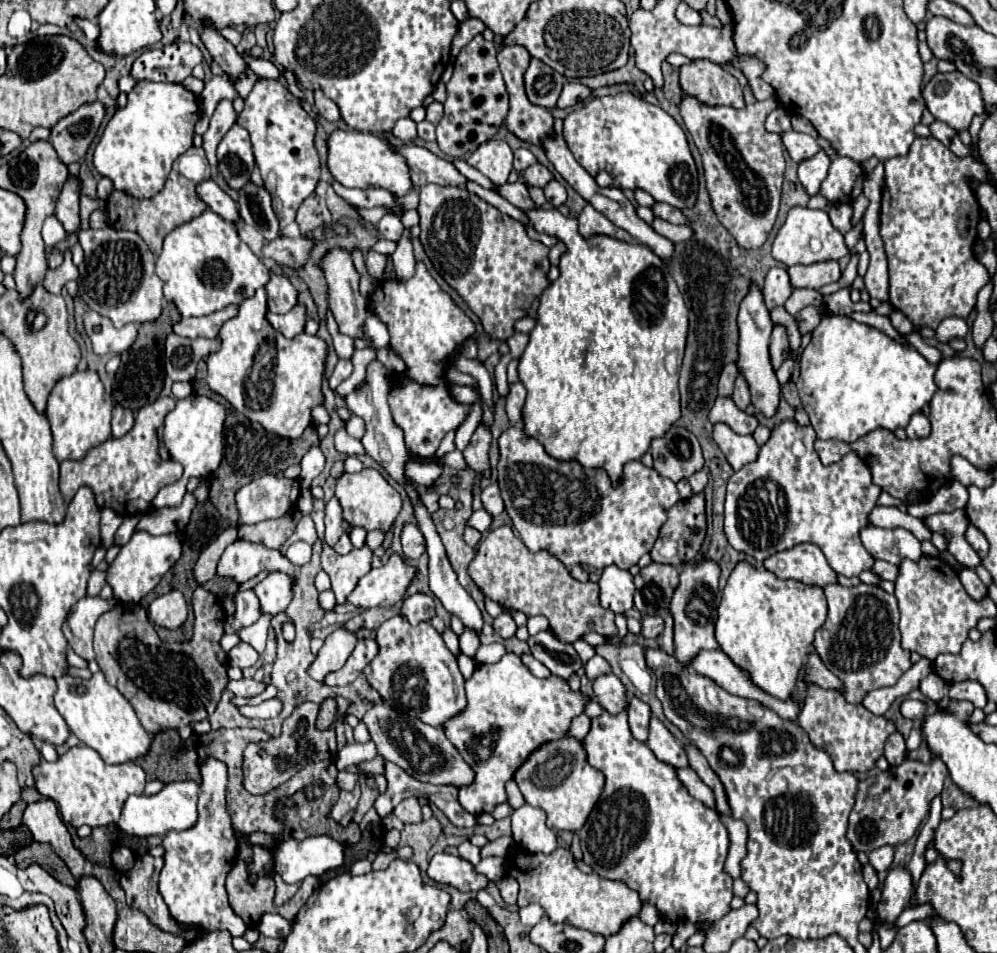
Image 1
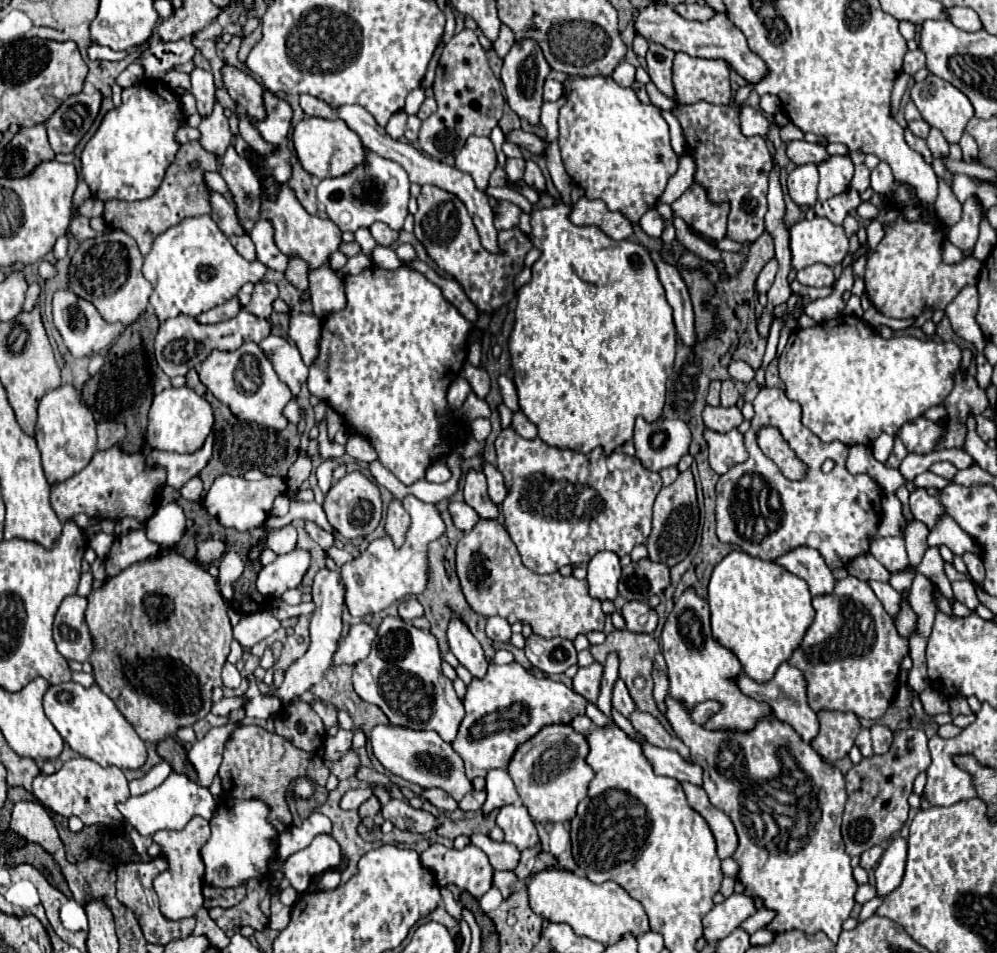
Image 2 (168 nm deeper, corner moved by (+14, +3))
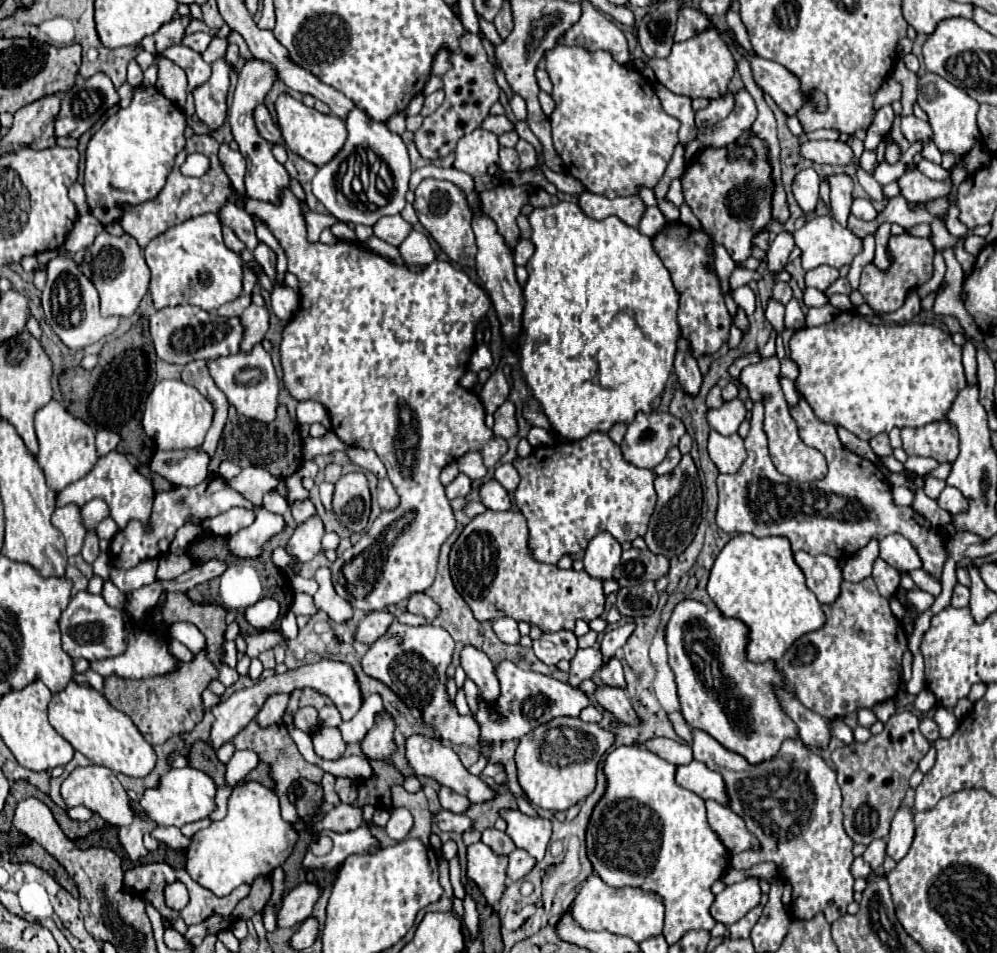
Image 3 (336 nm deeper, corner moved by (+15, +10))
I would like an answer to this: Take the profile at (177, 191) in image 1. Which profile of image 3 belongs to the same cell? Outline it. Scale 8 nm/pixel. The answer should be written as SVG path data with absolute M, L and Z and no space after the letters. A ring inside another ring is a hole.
M191 136L187 140L187 146L183 152L177 154L177 160L175 160L175 168L173 172L169 174L167 178L167 184L165 188L161 190L161 194L155 198L155 200L149 200L149 202L143 202L141 206L129 206L125 208L119 224L123 226L123 230L133 236L141 248L145 248L153 238L157 238L159 234L163 234L165 230L189 220L189 218L195 218L195 216L201 216L201 214L207 214L207 212L213 212L217 214L229 200L231 200L231 180L227 178L219 158L217 158L217 152L219 152L219 142L211 136ZM187 150L195 150L195 152L201 152L205 156L209 156L211 160L211 170L201 176L201 178L189 178L189 176L183 176L181 174L181 164L185 162L187 158Z

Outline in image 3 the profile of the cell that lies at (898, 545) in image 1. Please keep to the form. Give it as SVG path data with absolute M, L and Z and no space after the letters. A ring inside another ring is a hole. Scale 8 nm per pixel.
M889 534L879 542L881 558L899 570L915 570L921 568L921 558L915 546L901 534Z

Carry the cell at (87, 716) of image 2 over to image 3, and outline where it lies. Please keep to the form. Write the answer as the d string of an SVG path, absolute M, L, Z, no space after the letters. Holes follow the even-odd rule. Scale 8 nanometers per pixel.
M75 682L63 692L57 692L49 704L49 722L51 726L83 756L93 764L105 766L115 774L125 774L133 778L145 778L155 768L155 750L141 736L137 726L129 716L113 708L105 696L93 688L83 688Z

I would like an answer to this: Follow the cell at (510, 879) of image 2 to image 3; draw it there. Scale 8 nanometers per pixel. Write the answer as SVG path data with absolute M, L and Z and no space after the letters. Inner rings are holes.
M517 848L515 852L509 854L509 868L507 868L507 876L509 876L509 880L517 882L519 878L527 876L527 874L533 870L535 864L537 864L535 858L531 858L525 850L519 850L519 848Z

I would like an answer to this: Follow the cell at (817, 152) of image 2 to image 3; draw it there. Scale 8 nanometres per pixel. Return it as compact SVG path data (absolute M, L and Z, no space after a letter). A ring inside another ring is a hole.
M809 140L801 144L801 156L817 162L817 164L831 164L831 166L847 166L853 164L857 158L849 144L841 140Z

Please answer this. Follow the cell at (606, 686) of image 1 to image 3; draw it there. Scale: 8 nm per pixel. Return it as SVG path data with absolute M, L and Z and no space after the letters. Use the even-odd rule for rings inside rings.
M597 646L591 648L579 648L577 654L569 660L571 668L569 668L569 684L571 686L579 686L583 680L593 678L595 672L601 668L603 658Z

